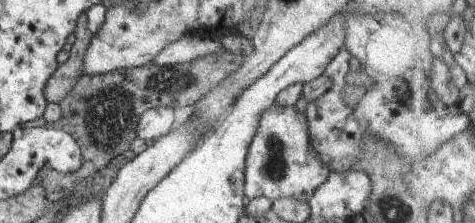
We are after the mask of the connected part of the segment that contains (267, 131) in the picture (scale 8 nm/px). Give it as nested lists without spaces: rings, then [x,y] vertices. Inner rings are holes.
[[[276,102],[262,113],[245,159],[244,194],[249,200],[266,197],[274,203],[284,197],[294,197],[309,203],[310,197],[330,175],[328,165],[322,163],[310,147],[304,113],[295,107],[280,107]]]

